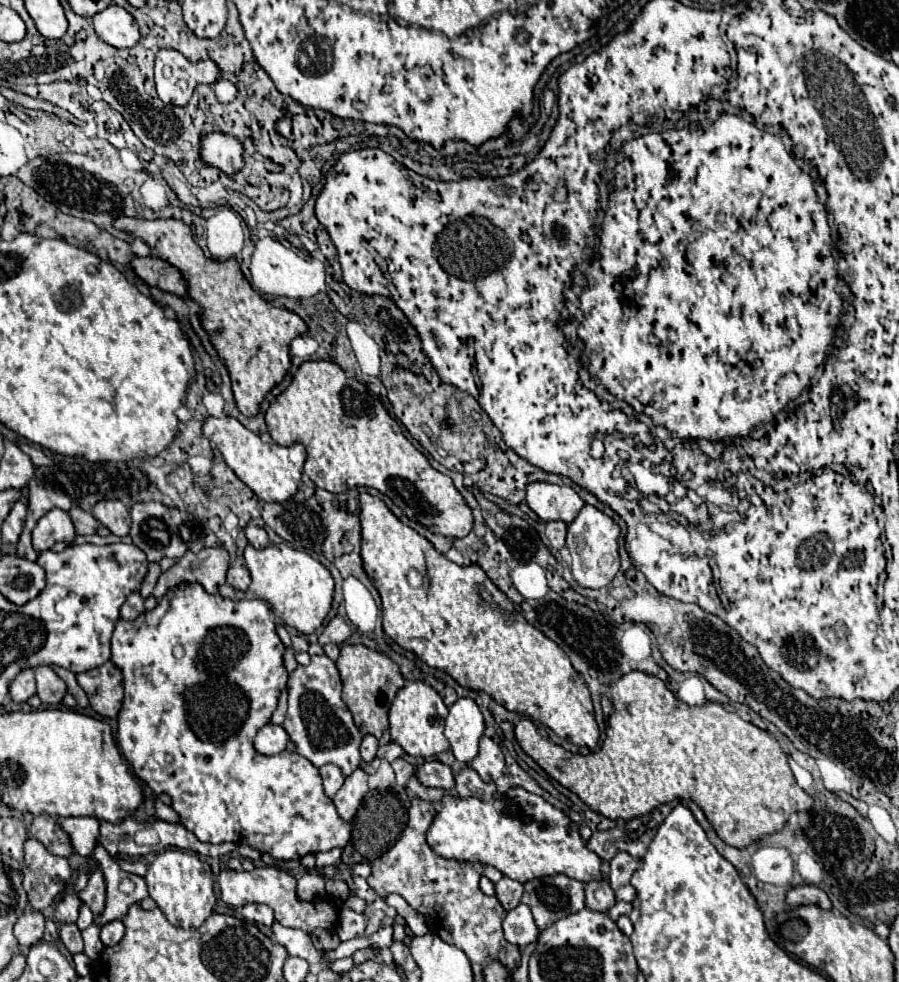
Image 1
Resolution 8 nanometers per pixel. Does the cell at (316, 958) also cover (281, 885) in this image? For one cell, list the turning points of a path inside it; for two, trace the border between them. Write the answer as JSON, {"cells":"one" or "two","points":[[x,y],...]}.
{"cells":"two","points":[[274,921],[279,922],[279,924],[282,924],[283,926],[288,926],[289,928],[303,930],[303,932],[307,932],[307,934],[311,935]]}

